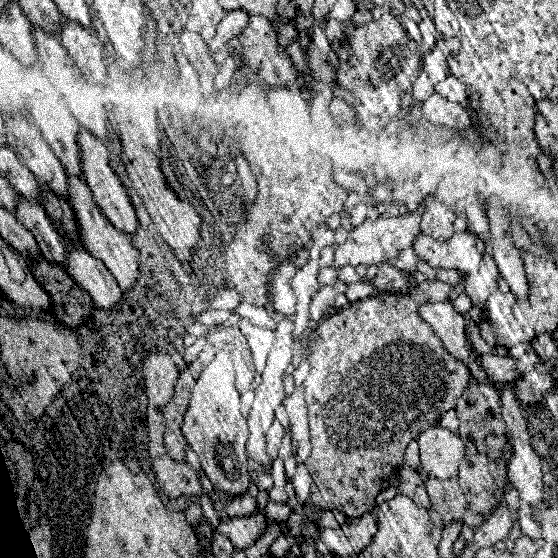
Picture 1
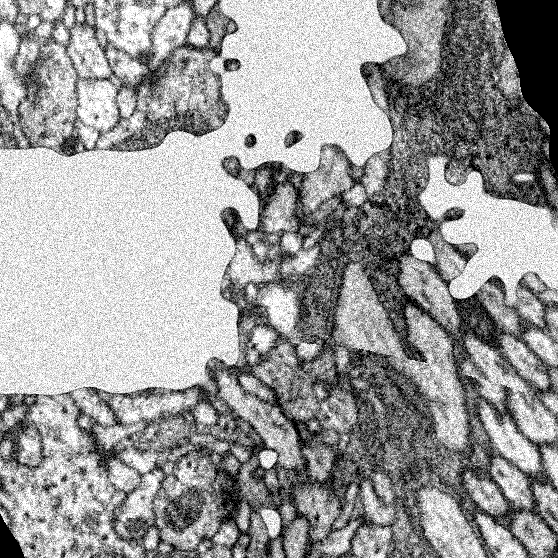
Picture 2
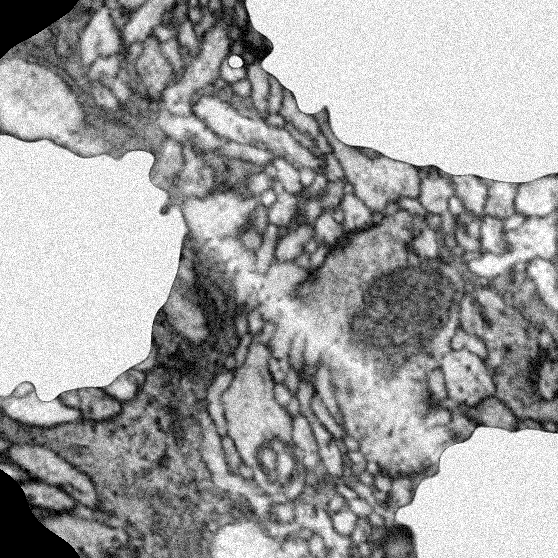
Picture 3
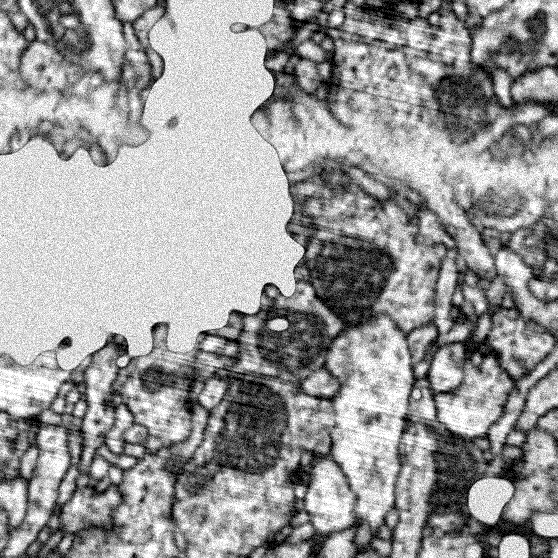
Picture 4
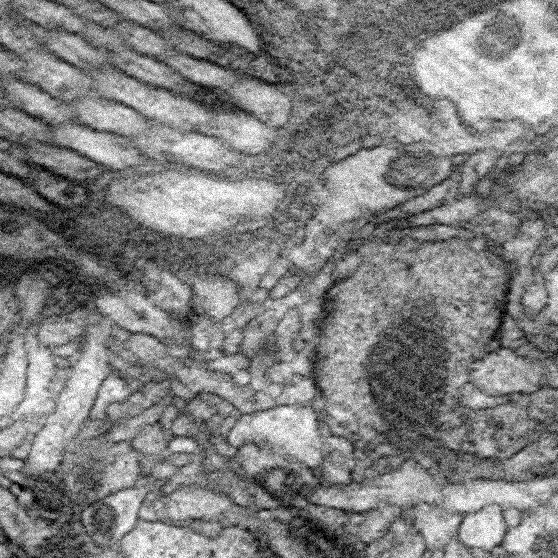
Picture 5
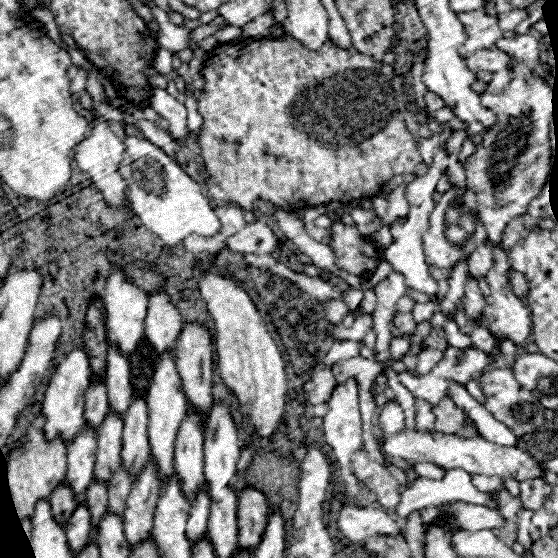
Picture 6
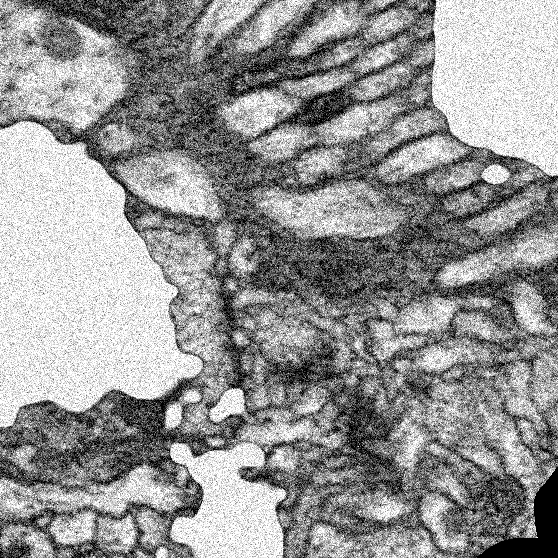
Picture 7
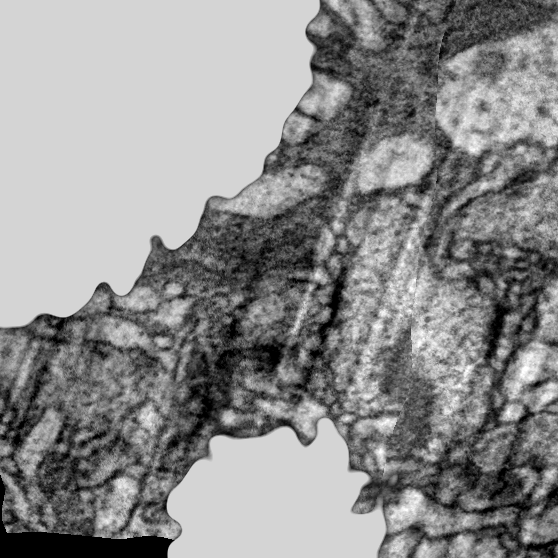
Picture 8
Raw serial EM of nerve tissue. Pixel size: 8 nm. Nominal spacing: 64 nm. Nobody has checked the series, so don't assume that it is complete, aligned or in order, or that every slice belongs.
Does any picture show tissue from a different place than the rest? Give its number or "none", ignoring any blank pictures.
4

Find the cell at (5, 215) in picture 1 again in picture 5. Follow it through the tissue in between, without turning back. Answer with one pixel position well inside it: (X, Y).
(196, 48)

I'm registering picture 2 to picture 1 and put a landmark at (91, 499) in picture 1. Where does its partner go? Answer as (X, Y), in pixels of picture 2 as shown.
(446, 50)

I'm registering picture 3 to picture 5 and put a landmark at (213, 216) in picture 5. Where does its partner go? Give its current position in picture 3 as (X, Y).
(185, 275)

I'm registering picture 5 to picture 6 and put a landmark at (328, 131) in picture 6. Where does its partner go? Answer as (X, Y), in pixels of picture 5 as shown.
(391, 356)

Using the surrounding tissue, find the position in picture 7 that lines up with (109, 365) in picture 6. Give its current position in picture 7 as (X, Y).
(319, 74)

